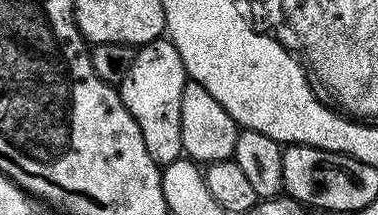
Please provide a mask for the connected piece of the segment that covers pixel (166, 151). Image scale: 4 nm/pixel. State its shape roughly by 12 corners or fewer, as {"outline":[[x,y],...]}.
{"outline":[[168,39],[140,46],[119,84],[164,167],[180,160],[187,74]]}

